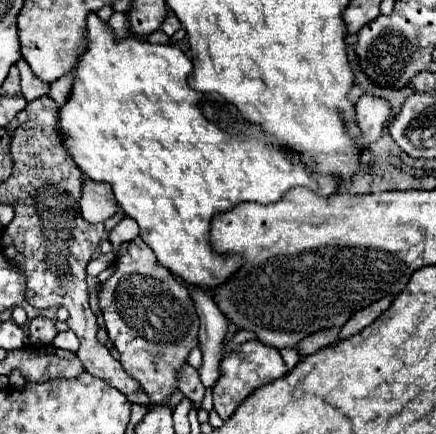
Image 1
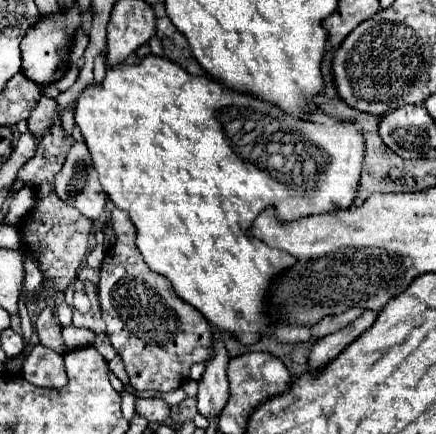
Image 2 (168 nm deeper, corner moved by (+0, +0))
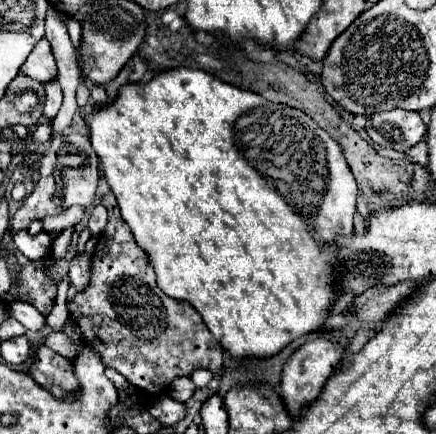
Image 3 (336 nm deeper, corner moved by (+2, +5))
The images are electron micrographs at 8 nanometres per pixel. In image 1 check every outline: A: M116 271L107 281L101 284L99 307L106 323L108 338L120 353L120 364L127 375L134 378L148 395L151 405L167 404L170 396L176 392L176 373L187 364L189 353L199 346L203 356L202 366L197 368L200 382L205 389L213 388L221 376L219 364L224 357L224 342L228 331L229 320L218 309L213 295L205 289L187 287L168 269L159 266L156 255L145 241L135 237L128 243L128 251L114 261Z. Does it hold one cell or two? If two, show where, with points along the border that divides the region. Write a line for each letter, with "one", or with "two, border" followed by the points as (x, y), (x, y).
A: two, border (188, 287), (189, 295), (198, 317), (199, 345)

